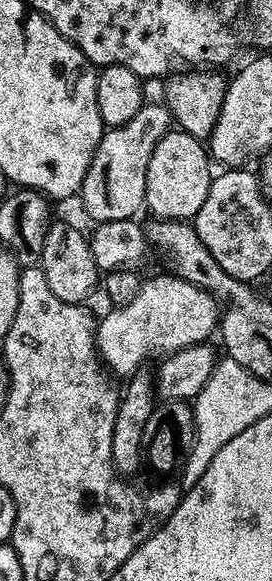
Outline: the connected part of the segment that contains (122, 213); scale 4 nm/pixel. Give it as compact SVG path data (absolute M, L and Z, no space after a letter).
M142 106L141 111L122 127L108 128L97 143L79 190L79 200L97 223L133 219L145 201L145 169L149 154L162 134L171 127L171 116L164 106Z

